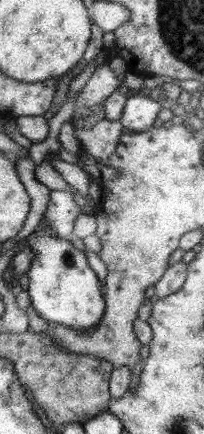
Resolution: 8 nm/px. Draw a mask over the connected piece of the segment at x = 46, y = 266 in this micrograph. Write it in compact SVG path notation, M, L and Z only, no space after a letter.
M38 230L28 237L23 247L33 250L32 264L27 272L28 296L40 318L85 333L99 325L105 311L105 298L100 281L88 265L84 251L74 248L70 239L60 240L54 232Z

